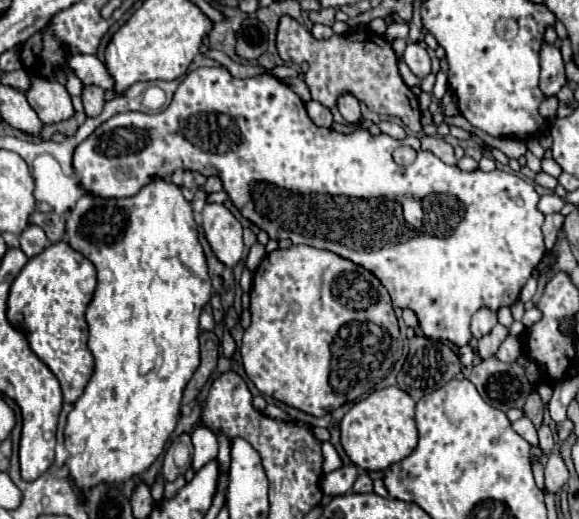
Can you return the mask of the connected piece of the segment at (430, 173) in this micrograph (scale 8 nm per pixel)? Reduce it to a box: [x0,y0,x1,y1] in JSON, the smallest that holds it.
[73,66,545,346]

